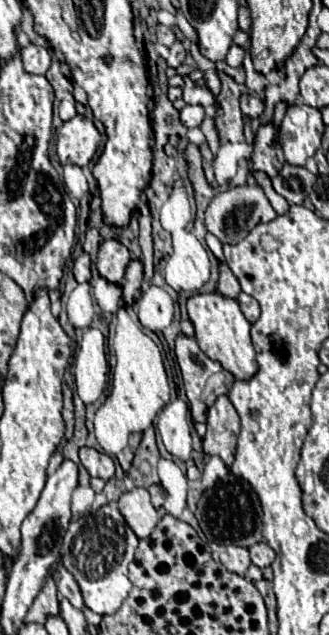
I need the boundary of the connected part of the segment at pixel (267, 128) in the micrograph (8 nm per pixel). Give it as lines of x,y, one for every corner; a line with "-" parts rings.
268,121
258,127
256,137
254,137
254,151
250,157
250,171
262,171
268,177
278,175
282,171
286,159
282,155
282,149
276,141
276,129
274,123

